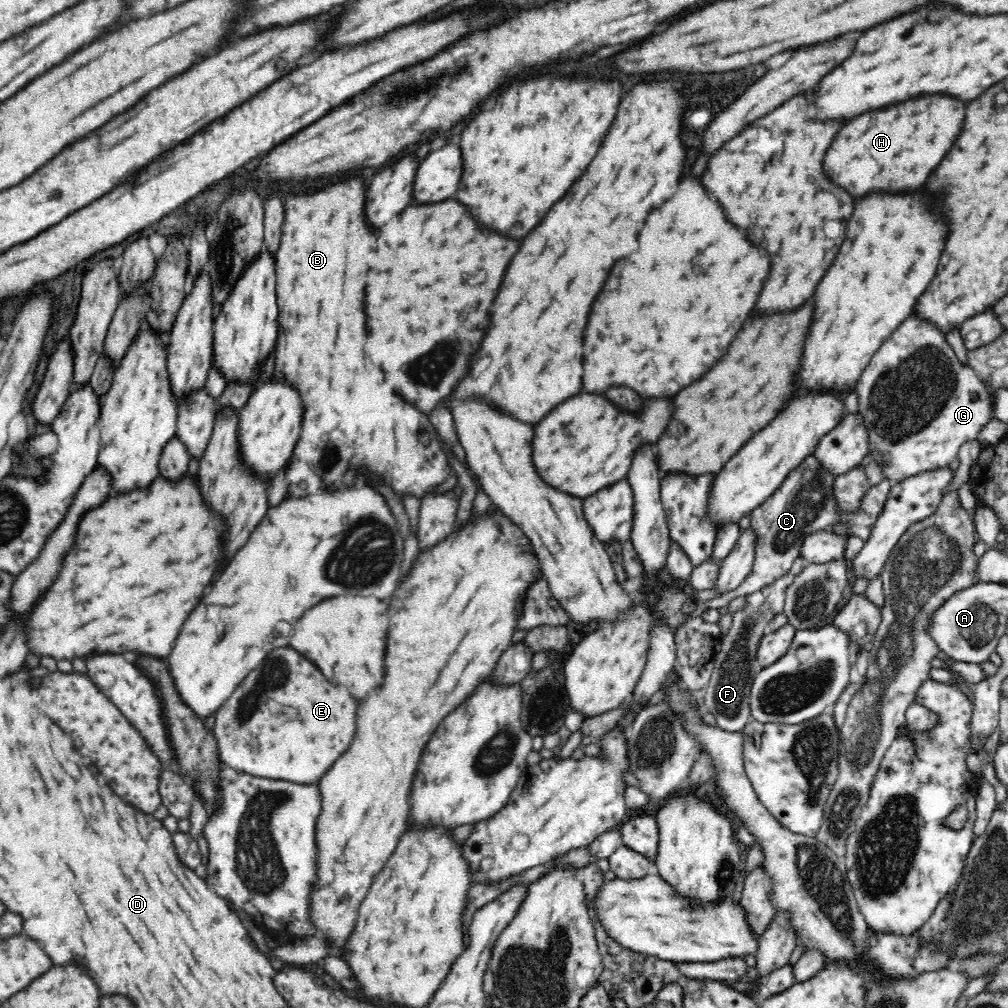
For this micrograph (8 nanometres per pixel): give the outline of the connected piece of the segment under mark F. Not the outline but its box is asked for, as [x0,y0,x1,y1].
[701,556,806,732]

